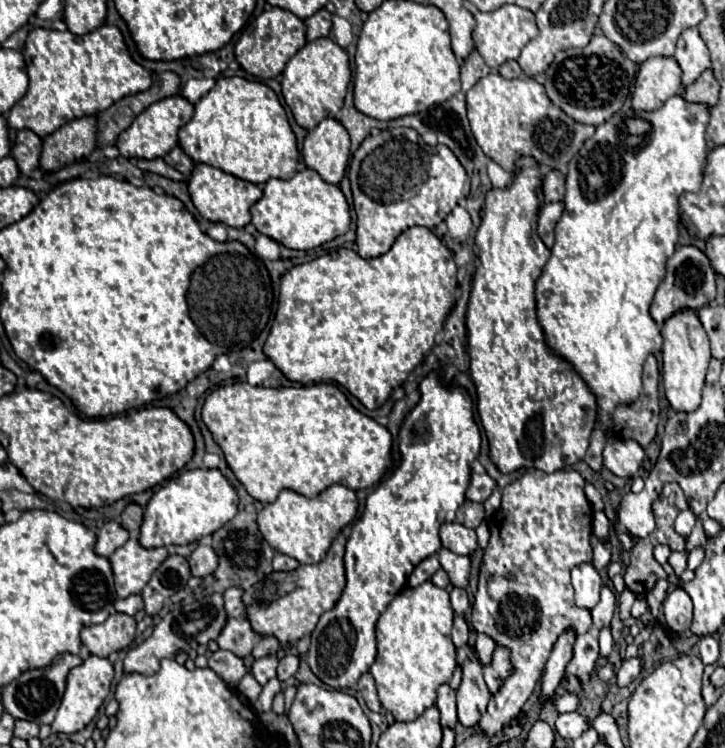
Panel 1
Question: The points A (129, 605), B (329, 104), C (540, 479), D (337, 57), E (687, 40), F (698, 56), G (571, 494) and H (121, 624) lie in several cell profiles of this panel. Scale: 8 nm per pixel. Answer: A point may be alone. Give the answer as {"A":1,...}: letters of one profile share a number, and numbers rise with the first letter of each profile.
{"A":1,"B":2,"C":3,"D":2,"E":4,"F":4,"G":3,"H":5}

